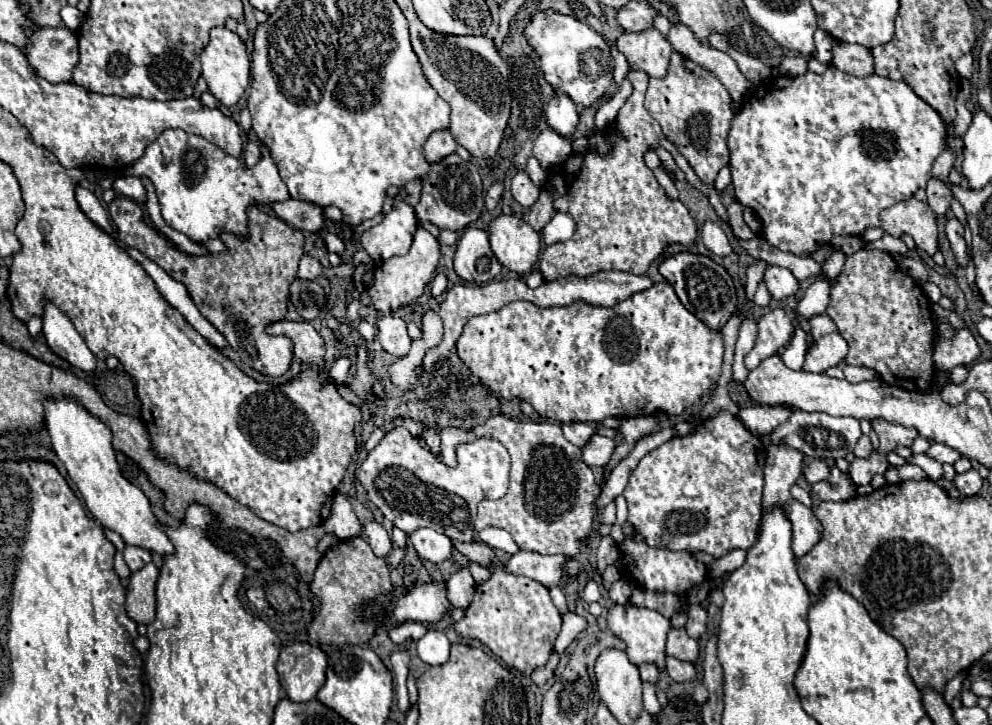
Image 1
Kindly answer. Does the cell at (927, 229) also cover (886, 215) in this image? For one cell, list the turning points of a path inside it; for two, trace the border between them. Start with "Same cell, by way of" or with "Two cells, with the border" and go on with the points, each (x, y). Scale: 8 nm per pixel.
Same cell, by way of (918, 221)

